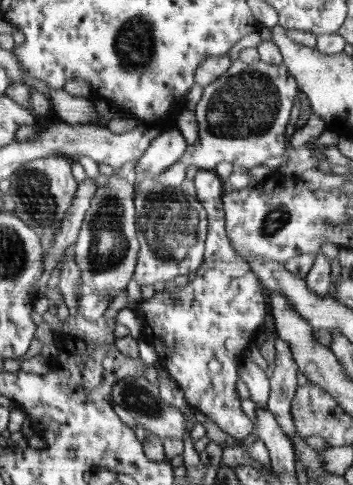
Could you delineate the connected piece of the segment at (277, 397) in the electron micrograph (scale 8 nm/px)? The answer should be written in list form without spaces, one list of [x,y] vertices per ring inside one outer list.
[[[275,341],[276,368],[269,378],[271,385],[267,408],[280,422],[282,429],[290,439],[297,433],[297,425],[293,419],[292,405],[294,393],[297,393],[298,371],[288,342]]]

